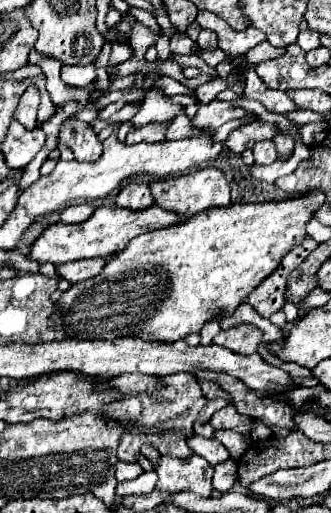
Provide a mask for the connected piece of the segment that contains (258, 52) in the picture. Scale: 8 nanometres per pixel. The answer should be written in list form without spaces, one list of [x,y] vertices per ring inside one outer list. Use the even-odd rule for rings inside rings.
[[[263,41],[263,43],[259,43],[257,47],[253,47],[245,57],[247,57],[247,61],[251,63],[251,65],[259,65],[261,61],[265,61],[265,59],[273,59],[273,57],[281,57],[281,53],[285,53],[285,49],[277,49],[277,47],[273,47],[273,45],[269,45],[269,41]]]

